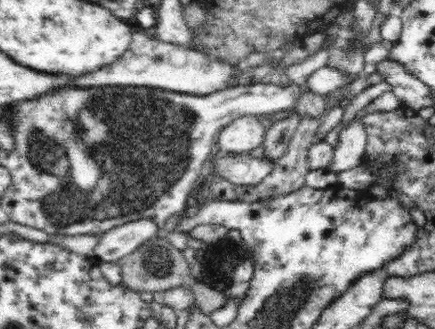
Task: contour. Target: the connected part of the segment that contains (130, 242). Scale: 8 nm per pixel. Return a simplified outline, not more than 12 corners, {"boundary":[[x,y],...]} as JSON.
{"boundary":[[136,219],[104,232],[93,256],[118,263],[156,239],[153,219]]}

